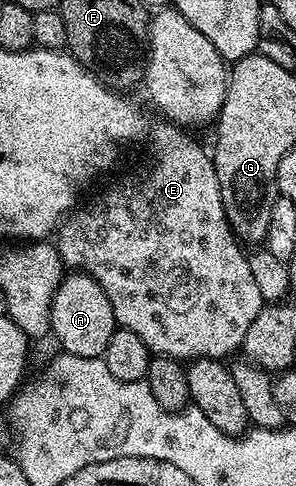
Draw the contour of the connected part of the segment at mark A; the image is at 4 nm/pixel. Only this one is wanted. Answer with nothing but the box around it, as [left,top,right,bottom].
[52,271,117,357]

